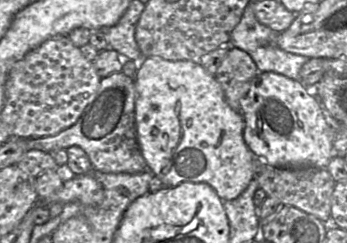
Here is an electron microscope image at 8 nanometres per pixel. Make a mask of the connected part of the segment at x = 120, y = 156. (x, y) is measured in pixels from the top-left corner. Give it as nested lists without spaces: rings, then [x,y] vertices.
[[[123,72],[102,78],[96,94],[74,125],[56,135],[28,141],[28,150],[44,152],[67,150],[71,146],[82,148],[89,156],[94,170],[102,173],[139,174],[149,170],[137,140],[133,78]]]

